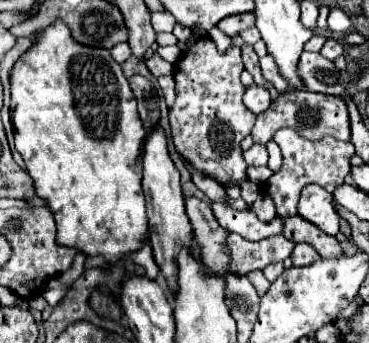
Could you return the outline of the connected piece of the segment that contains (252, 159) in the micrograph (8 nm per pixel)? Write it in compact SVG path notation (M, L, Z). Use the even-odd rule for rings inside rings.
M253 145L251 149L243 151L243 157L247 165L267 165L267 147L265 145Z

